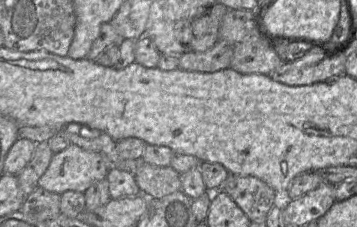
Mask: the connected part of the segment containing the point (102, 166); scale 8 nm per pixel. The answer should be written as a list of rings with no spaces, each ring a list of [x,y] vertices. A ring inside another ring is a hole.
[[[70,144],[53,154],[46,171],[38,180],[38,186],[59,195],[69,190],[84,193],[94,182],[106,178],[107,174],[108,167],[100,154]]]

